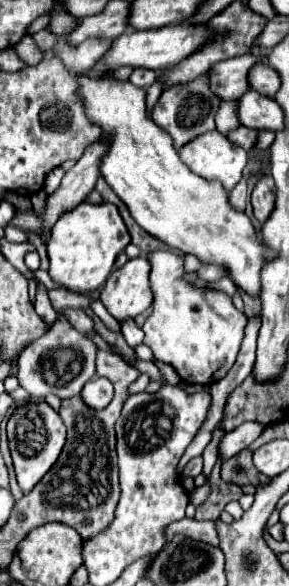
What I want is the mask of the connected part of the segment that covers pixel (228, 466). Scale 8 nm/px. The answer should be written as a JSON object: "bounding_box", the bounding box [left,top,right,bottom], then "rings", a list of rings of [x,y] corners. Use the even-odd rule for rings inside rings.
{"bounding_box":[221,449,269,485],"rings":[[[243,449],[241,453],[237,453],[233,459],[225,461],[221,465],[221,479],[223,481],[231,481],[231,483],[239,483],[239,485],[261,485],[261,483],[269,483],[269,477],[267,475],[261,475],[255,465],[253,465],[253,459],[251,459],[251,451],[249,449]]]}

